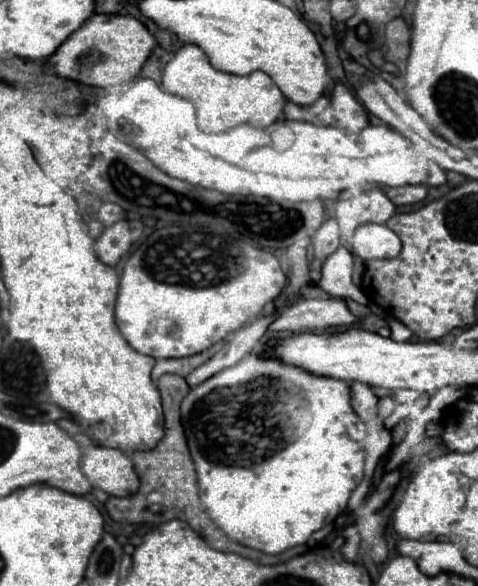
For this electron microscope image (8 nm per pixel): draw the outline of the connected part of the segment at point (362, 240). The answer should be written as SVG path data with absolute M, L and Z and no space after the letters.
M363 224L351 240L351 252L363 260L395 258L401 252L401 238L383 224Z

